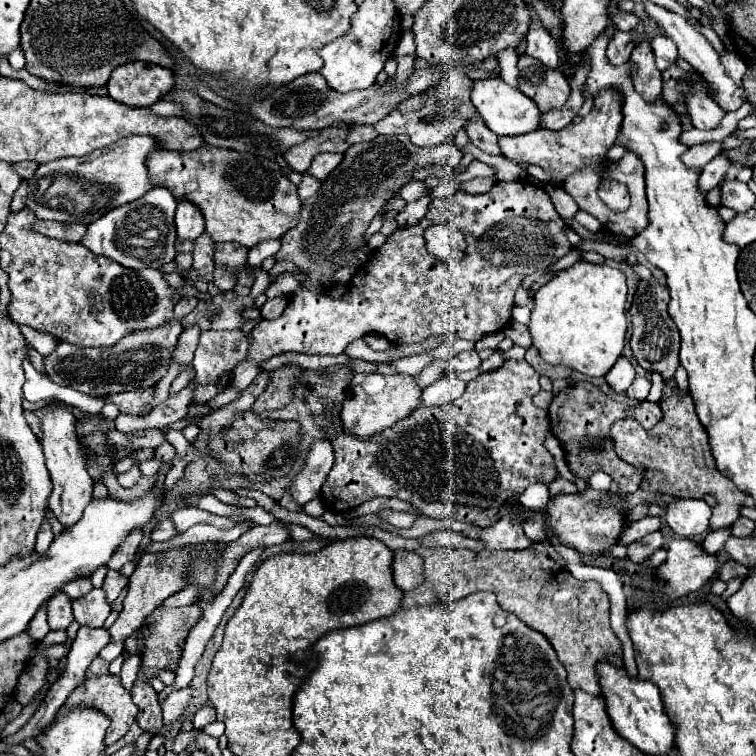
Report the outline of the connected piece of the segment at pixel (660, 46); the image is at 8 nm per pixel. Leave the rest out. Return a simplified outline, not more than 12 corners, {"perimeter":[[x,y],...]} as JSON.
{"perimeter":[[667,36],[651,40],[657,68],[677,62],[677,46]]}

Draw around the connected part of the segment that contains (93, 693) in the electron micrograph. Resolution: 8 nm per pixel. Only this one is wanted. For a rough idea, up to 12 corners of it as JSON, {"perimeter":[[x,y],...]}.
{"perimeter":[[113,674],[87,676],[65,706],[97,706],[111,718],[105,744],[137,720],[131,692]]}

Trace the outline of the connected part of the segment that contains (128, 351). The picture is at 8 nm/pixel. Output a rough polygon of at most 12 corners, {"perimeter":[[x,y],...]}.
{"perimeter":[[183,326],[133,332],[111,348],[61,342],[53,382],[89,396],[153,388]]}

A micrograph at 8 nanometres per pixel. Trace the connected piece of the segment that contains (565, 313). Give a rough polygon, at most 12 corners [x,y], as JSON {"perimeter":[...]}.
{"perimeter":[[577,262],[535,294],[549,364],[605,376],[627,334],[625,274]]}

